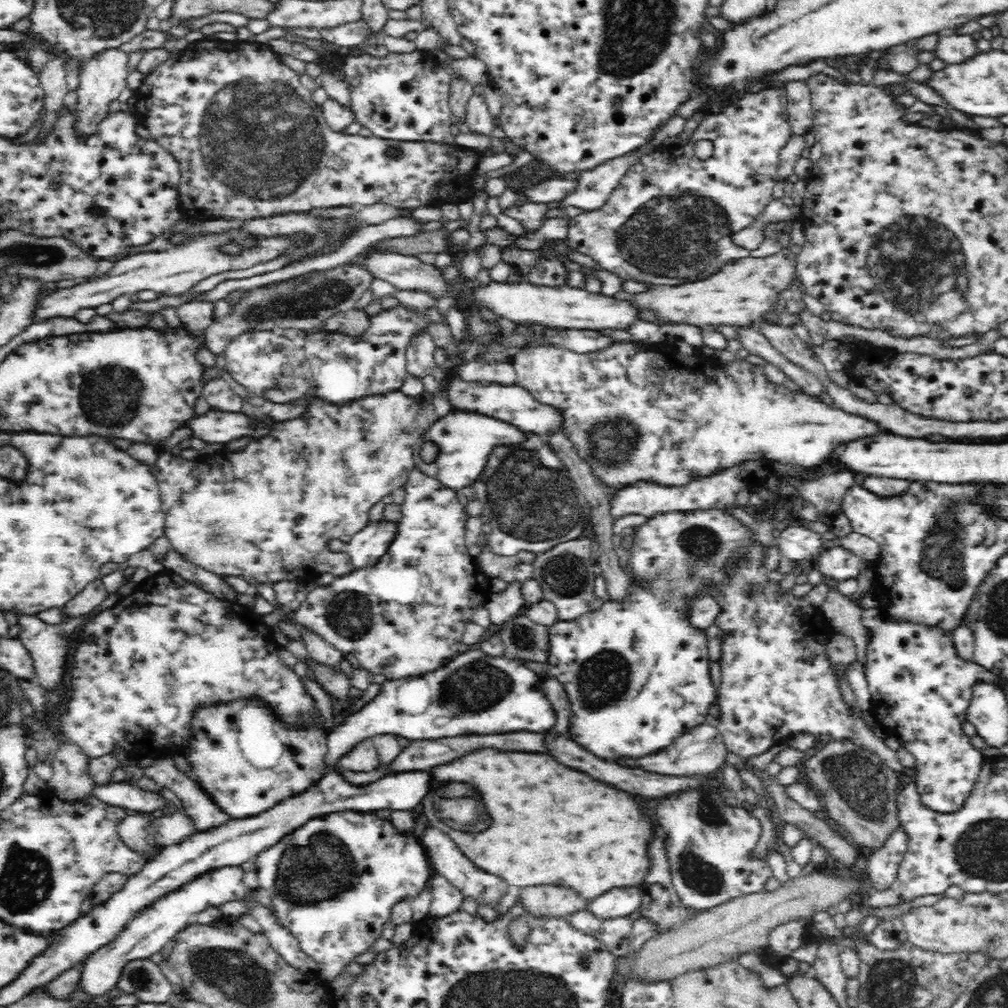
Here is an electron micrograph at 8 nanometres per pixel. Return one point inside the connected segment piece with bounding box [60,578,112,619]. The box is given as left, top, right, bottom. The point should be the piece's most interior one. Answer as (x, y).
(94, 595)

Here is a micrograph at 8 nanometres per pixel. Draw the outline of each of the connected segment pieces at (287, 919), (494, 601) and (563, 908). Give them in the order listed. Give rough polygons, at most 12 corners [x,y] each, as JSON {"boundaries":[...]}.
{"boundaries":[[[327,813],[253,861],[325,983],[432,869],[415,831]],[[520,582],[491,593],[486,608],[498,628],[526,606]],[[556,884],[521,888],[529,916],[569,916],[589,900]]]}

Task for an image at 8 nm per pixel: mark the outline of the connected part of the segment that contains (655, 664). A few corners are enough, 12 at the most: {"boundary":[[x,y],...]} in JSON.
{"boundary":[[723,510],[633,536],[626,602],[549,627],[550,676],[600,758],[714,711],[685,608],[756,538]]}

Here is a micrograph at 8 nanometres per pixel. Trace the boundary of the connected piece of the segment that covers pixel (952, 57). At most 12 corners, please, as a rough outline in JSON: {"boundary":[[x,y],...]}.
{"boundary":[[942,36],[934,54],[946,64],[961,63],[980,52],[976,40]]}

